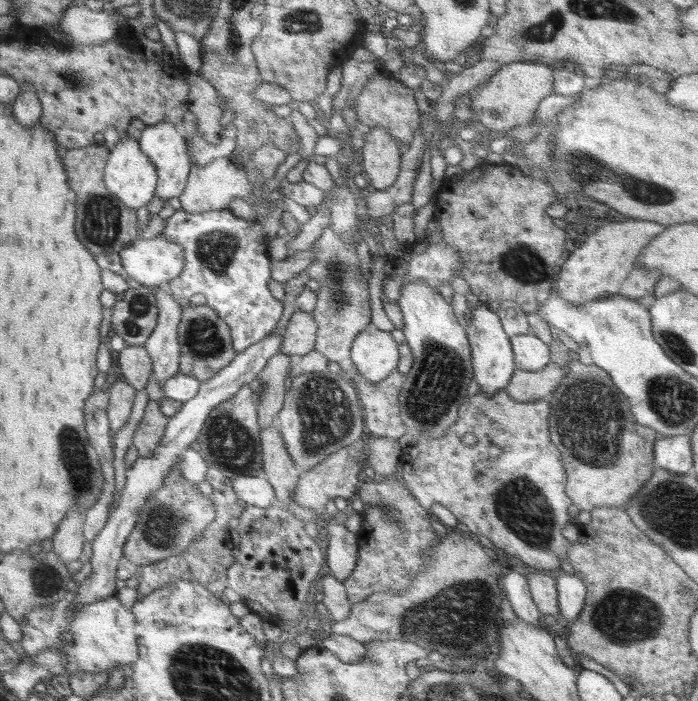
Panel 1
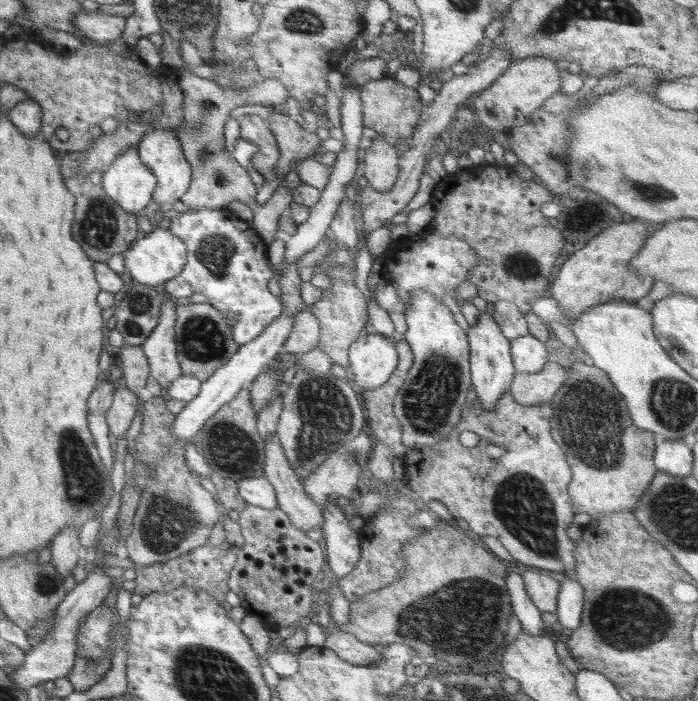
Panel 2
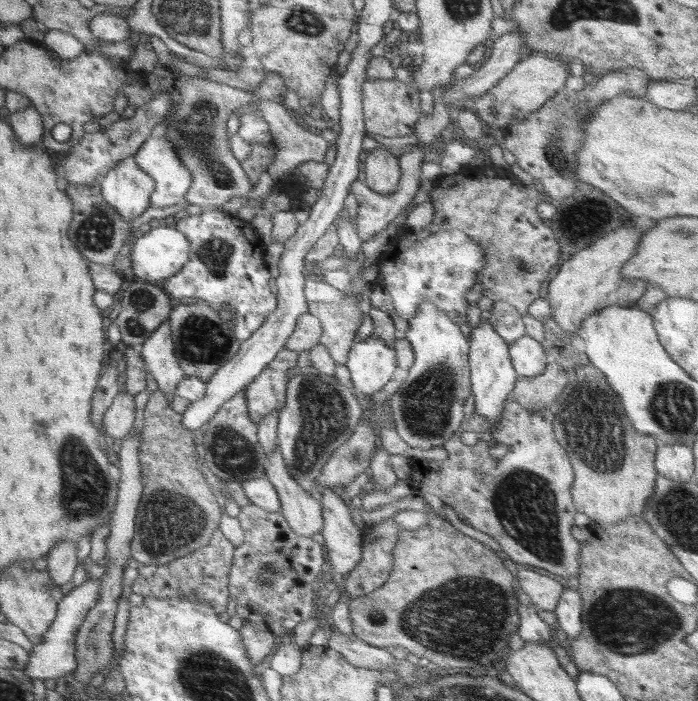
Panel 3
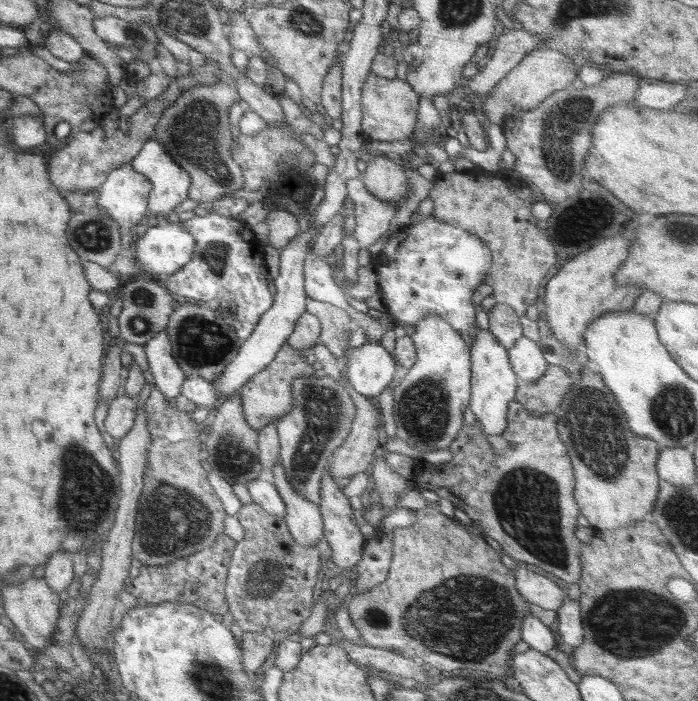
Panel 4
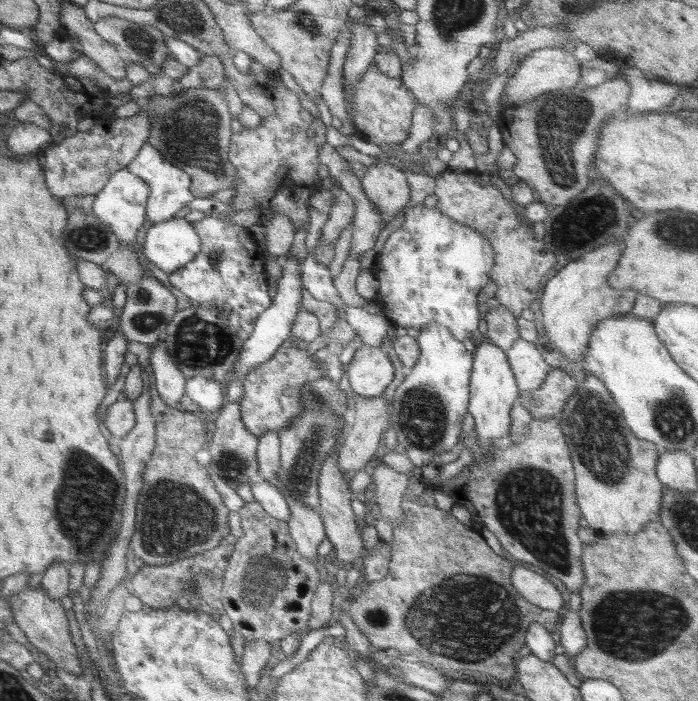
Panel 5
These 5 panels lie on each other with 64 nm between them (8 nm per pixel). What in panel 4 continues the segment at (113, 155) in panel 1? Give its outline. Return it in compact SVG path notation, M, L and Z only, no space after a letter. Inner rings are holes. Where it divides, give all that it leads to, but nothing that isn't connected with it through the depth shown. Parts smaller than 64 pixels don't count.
M130 163L109 172L98 188L98 206L119 224L118 230L128 246L135 236L130 234L132 226L142 222L148 210L151 188L152 183L143 174L135 171Z

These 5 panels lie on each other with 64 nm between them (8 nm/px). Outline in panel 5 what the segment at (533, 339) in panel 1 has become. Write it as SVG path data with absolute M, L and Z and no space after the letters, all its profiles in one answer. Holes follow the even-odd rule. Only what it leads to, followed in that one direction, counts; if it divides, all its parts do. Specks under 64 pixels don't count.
M516 339L505 355L520 391L536 390L552 370L535 343L524 339Z

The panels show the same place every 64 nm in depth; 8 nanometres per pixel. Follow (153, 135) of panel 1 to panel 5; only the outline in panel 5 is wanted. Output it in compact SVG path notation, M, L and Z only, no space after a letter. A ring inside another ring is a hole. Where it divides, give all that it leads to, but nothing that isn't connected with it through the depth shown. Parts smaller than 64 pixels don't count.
M144 143L138 151L137 157L130 164L127 164L126 169L132 174L138 175L150 187L145 213L146 219L154 223L174 218L173 216L182 207L195 198L189 189L191 187L190 175L168 162L151 144Z

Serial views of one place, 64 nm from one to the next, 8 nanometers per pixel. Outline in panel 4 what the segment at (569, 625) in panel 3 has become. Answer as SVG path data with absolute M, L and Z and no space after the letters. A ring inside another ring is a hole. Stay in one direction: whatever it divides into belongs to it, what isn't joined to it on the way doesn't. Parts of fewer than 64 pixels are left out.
M566 593L563 603L557 608L560 646L568 651L582 644L584 629L581 621L581 604Z

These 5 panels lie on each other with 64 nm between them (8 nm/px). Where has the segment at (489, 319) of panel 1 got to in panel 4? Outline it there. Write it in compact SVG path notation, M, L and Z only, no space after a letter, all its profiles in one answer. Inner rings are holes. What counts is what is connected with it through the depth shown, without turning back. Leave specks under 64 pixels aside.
M479 329L469 349L471 356L471 399L470 410L482 425L484 434L500 434L507 425L508 403L514 401L518 382L508 356L507 348L490 332Z

